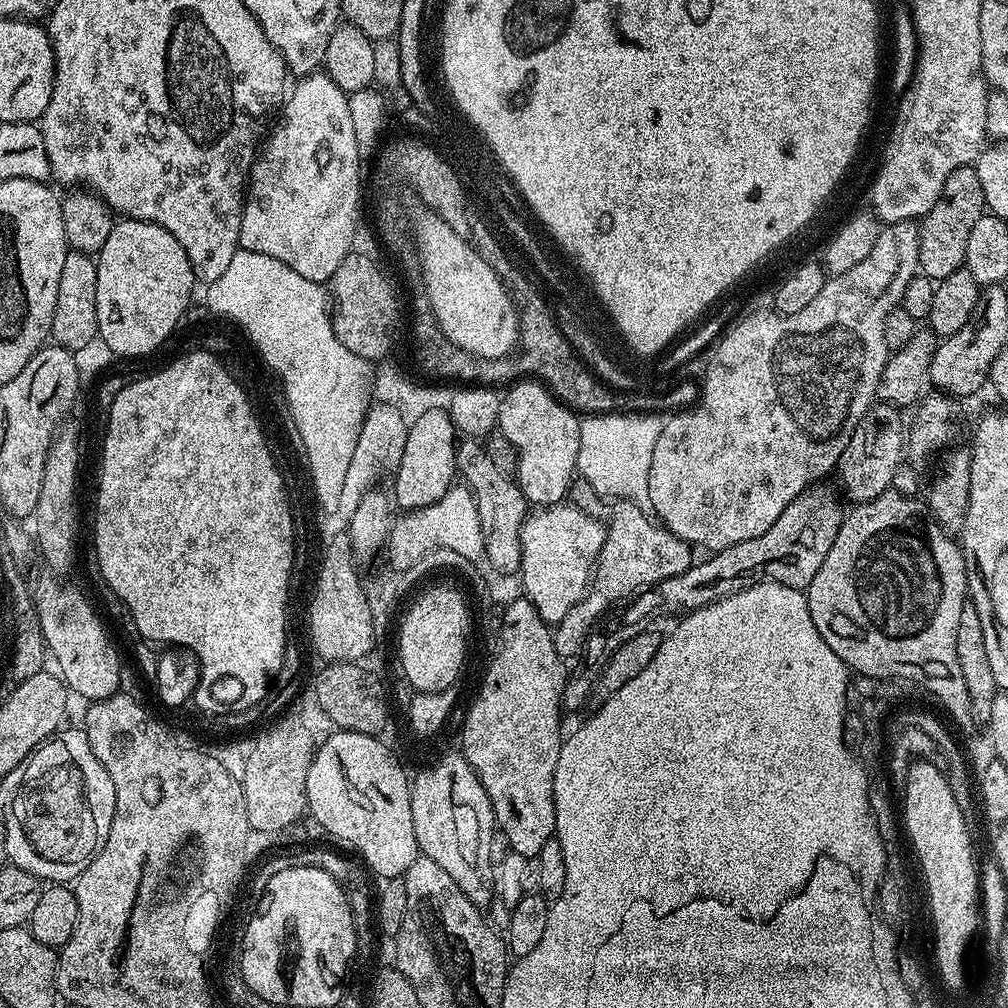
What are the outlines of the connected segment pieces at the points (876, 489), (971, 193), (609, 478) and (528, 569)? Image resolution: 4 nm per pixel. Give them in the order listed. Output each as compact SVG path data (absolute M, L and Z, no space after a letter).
M876 402L858 426L854 426L854 434L850 434L850 442L846 442L846 450L842 450L838 465L840 484L853 505L870 502L878 498L878 494L891 489L894 470L906 452L906 432L903 427L900 429L899 415L901 413L893 405Z
M975 167L954 170L954 174L946 178L946 186L942 186L938 202L934 202L934 206L919 221L919 271L933 282L939 282L965 267L966 242L970 242L970 230L974 230L974 222L978 222L985 212L982 182L978 182Z
M588 414L580 422L578 446L579 475L594 491L605 498L629 500L647 509L650 505L648 475L650 458L654 454L654 442L662 434L664 420L659 415L616 416L617 414Z
M571 502L549 504L533 511L520 531L519 575L524 575L523 595L531 600L549 626L559 624L584 597L600 559L606 528Z

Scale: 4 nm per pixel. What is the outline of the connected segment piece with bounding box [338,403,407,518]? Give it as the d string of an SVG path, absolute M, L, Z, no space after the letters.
M386 404L371 405L364 417L363 428L358 438L358 446L354 448L354 455L350 460L350 467L346 470L346 479L342 484L341 497L339 498L338 514L344 518L350 518L358 505L362 502L368 491L375 485L374 480L380 472L387 467L395 470L401 462L402 451L405 449L407 428L402 423L399 411L395 406Z

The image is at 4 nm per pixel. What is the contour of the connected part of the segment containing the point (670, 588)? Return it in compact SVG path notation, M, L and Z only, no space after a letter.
M809 486L802 494L798 494L798 498L794 498L794 502L790 502L790 506L782 510L778 522L774 522L774 526L770 526L766 534L758 534L758 538L746 538L746 542L738 542L720 552L712 552L709 560L704 560L701 564L700 561L693 563L682 574L666 578L662 583L641 591L627 605L629 608L625 610L621 620L614 621L605 632L593 631L586 641L588 657L585 658L584 665L573 676L571 673L565 679L563 707L567 711L569 708L576 712L584 703L589 703L592 687L596 685L600 670L611 658L613 650L641 632L647 625L644 623L659 612L673 612L676 618L683 618L689 612L697 612L715 600L733 596L743 588L755 584L781 584L807 590L810 582L814 582L814 574L818 574L818 566L826 562L830 546L834 546L834 538L842 519L835 494L828 488L820 487L824 486Z

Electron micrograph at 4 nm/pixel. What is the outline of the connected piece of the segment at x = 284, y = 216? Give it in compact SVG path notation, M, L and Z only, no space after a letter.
M324 70L301 76L295 83L283 101L278 116L280 123L272 128L276 140L272 140L268 156L263 156L260 164L256 164L256 173L252 179L252 200L247 201L242 214L240 246L270 258L278 258L278 262L290 266L290 270L298 270L302 278L310 278L310 282L323 285L330 280L355 245L352 243L356 240L356 227L360 224L362 157L358 142L354 142L349 93L340 89Z

